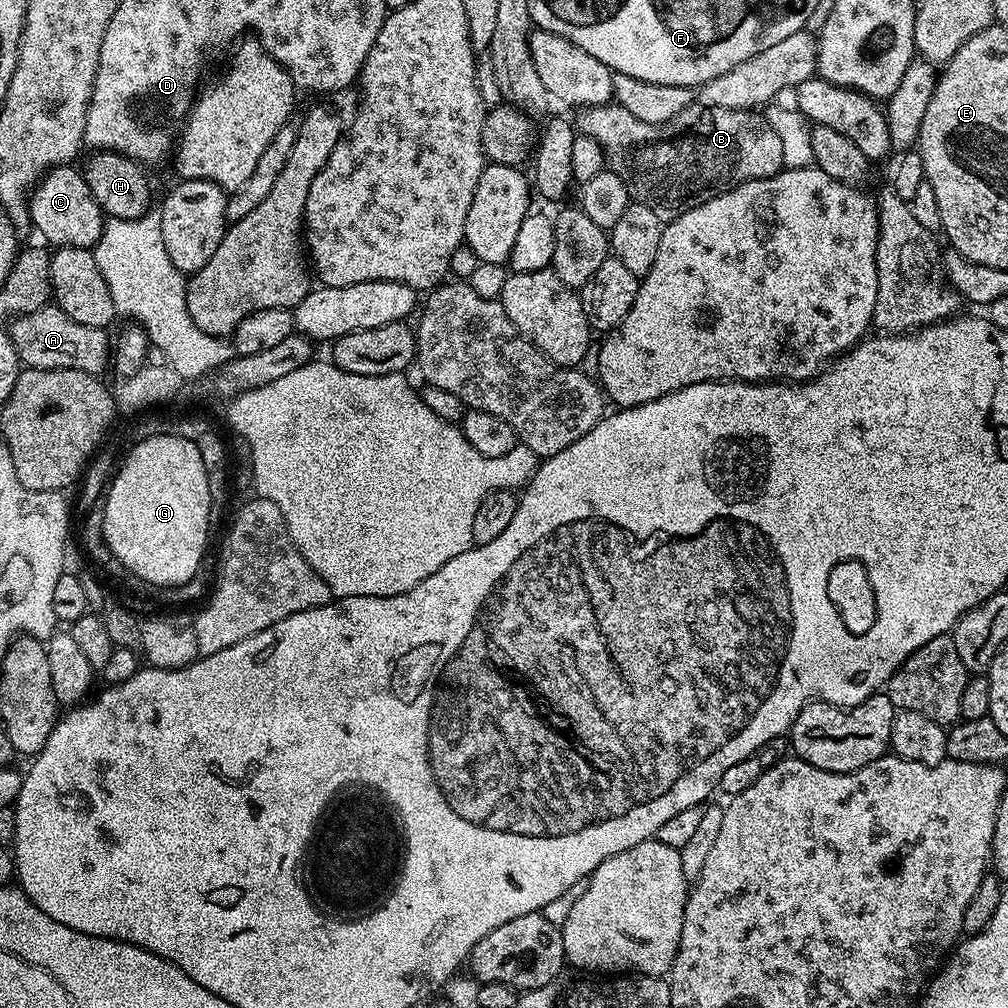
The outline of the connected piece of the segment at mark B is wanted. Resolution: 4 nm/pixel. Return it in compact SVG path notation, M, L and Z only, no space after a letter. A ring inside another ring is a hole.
M609 102L579 109L577 116L580 117L574 124L579 135L592 136L599 142L607 167L626 182L629 197L637 204L650 206L650 210L665 222L677 220L686 210L702 206L710 198L729 192L739 184L777 176L784 168L782 141L778 134L774 134L767 119L756 110L693 106L664 124L651 124L642 122L642 118L634 118L634 114L620 104Z

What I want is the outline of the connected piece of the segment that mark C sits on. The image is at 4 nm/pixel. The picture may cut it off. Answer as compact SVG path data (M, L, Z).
M58 164L55 168L49 168L32 189L28 198L28 219L31 227L36 227L49 240L49 245L56 248L95 249L106 217L94 194L90 194L83 171L72 164Z

